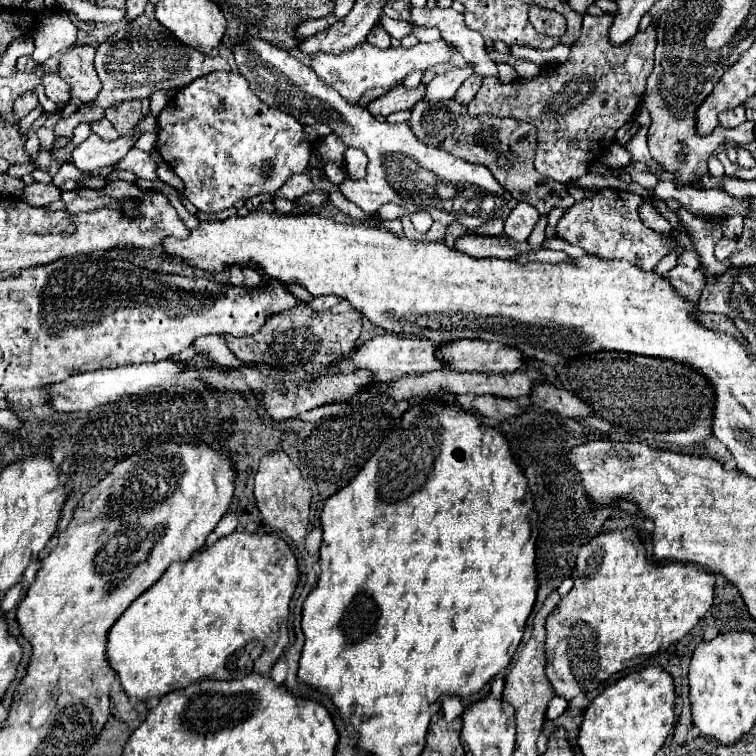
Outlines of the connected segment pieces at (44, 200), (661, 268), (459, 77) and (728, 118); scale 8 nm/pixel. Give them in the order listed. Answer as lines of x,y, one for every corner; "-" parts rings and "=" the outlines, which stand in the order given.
32,183
28,187
24,187
24,193
22,193
22,199
32,205
32,207
46,207
54,201
60,201
60,195
62,195
62,189
56,187
56,185
46,185
46,183
=
670,253
668,257
664,257
658,265
656,265
656,273
660,273
660,275
666,275
670,269
674,269
676,267
676,261
678,261
678,257
676,257
676,253
=
466,67
466,69
452,69
452,71
446,71
442,75
436,75
430,83
424,85
426,93
424,93
422,101
438,103
444,99
452,99
452,95
462,85
462,81
468,79
472,73
474,73
472,67
=
740,105
740,107
732,109
732,111
720,113
720,127
724,127
724,129
738,127
738,125
742,125
744,121
746,121
746,109
744,109
744,105

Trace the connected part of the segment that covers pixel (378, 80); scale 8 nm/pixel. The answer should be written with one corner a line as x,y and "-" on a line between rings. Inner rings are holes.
438,39
438,41
432,41
432,43
418,43
416,47
410,47
410,49
404,49
404,47
378,49
376,45
360,43
358,47
354,47
352,51
346,51
342,55
316,55
316,57
312,57
310,67
318,73
318,77
326,85
334,87
348,103
358,105
358,101
362,99
362,95
366,91
376,89
376,87
382,87
382,89
390,91
396,85
400,85
412,71
436,69
438,65
450,63
450,59
456,53
458,53
456,45
452,45
444,39

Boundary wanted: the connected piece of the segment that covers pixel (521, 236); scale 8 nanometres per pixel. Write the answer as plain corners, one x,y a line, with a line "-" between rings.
520,201
516,205
516,209
510,213
510,217
504,221
506,239
516,245
524,243
528,239
528,235
532,233
538,219
540,219
540,213
532,205

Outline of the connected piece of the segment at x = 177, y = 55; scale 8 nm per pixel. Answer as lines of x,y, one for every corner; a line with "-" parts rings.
146,15
136,17
130,25
106,41
102,41
96,49
94,67
100,75
102,89
92,103
80,105
70,117
60,119
54,127
56,137
72,137
72,131
78,123
96,123
106,117
106,109
114,103
144,99
160,89
182,89
198,77
204,77
212,71
230,71
230,65
224,57
208,57
184,43
180,43
168,29
164,29
156,19
148,19

